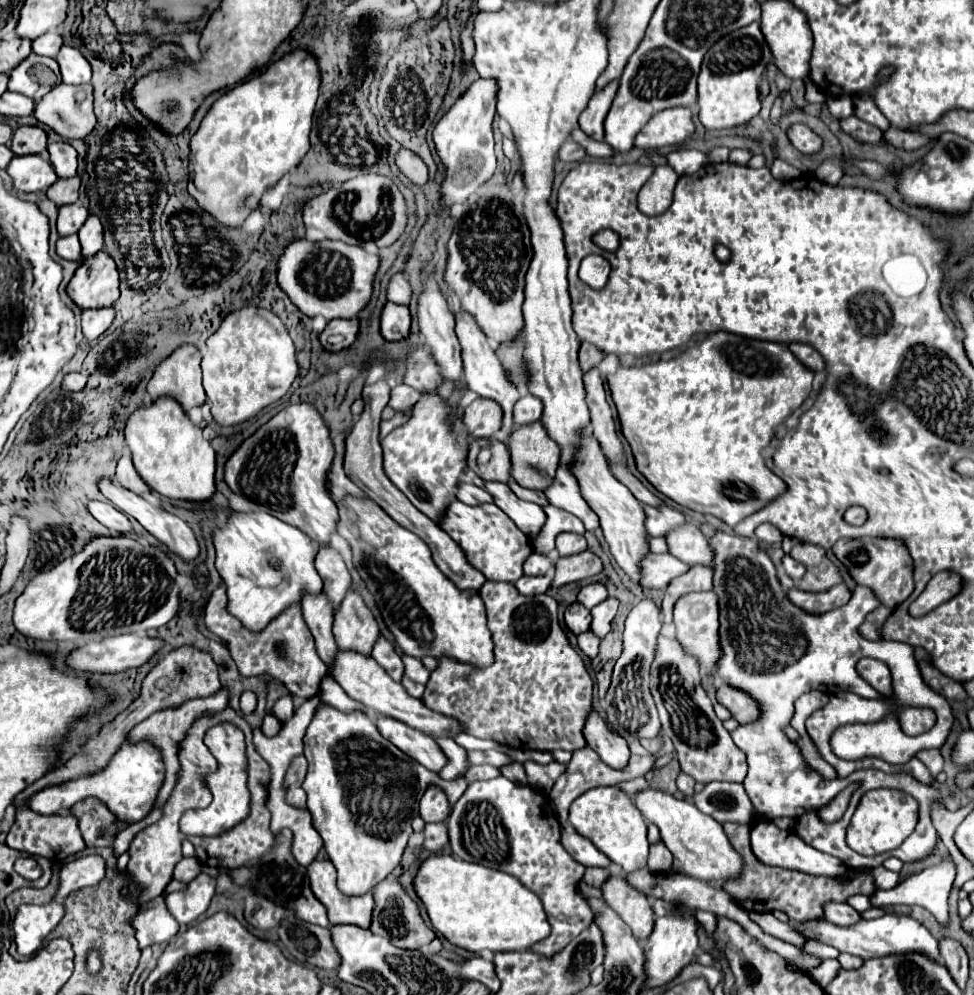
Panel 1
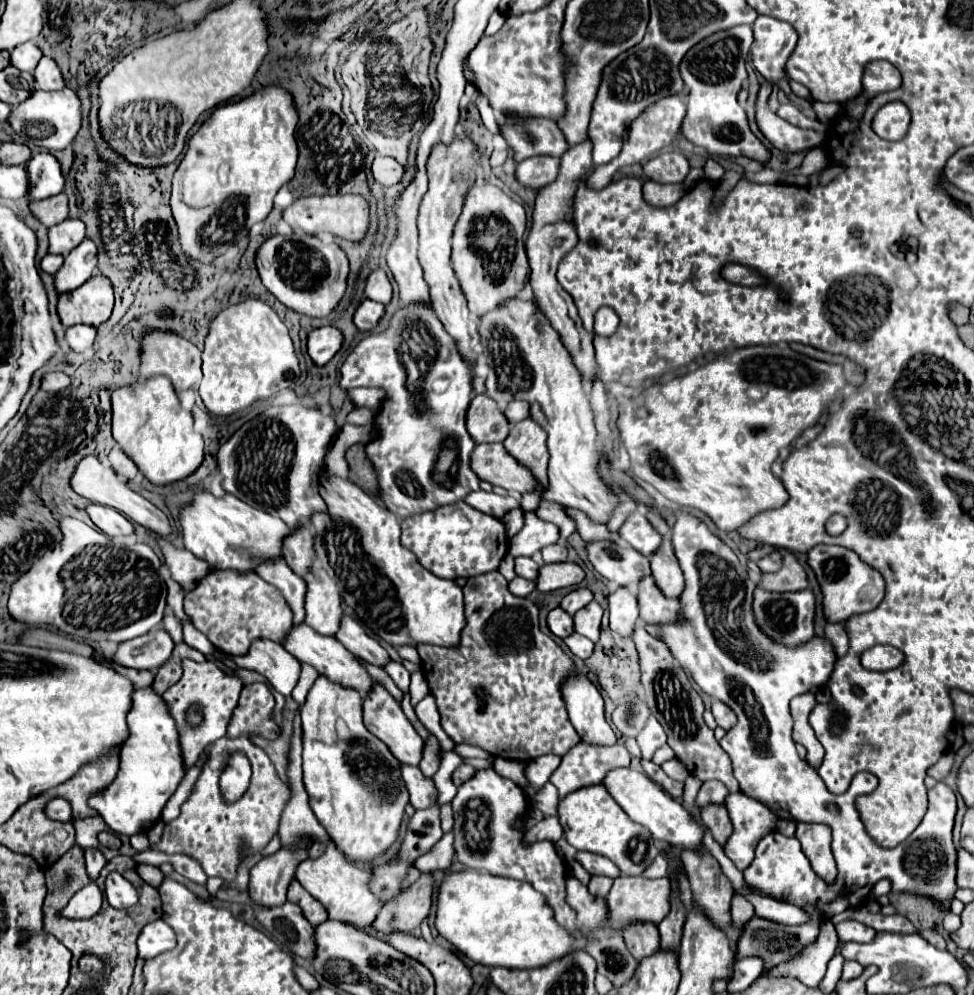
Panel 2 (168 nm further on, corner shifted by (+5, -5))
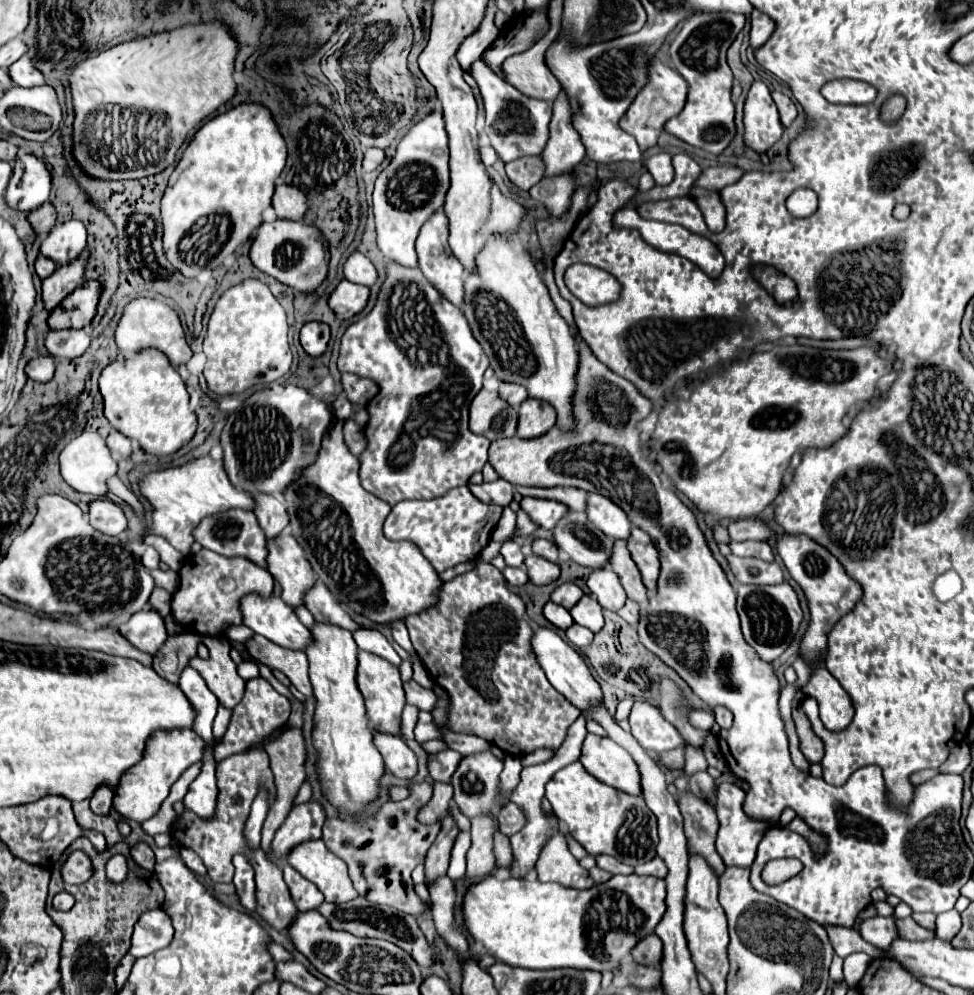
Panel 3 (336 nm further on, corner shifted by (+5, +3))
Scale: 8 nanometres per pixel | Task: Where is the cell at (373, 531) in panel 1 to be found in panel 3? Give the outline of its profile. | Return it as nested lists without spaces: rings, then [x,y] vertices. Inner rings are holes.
[[[335,420],[323,436],[315,464],[305,470],[305,474],[301,476],[301,480],[297,480],[297,484],[293,484],[293,488],[287,488],[285,502],[289,504],[289,512],[293,512],[289,530],[293,536],[297,536],[297,540],[301,540],[301,546],[305,548],[309,562],[317,572],[317,578],[333,592],[333,596],[343,606],[367,616],[375,624],[391,624],[411,614],[421,614],[437,606],[439,592],[445,582],[439,578],[435,568],[415,544],[391,542],[385,538],[383,524],[391,512],[391,506],[361,486],[359,460],[347,450],[341,430],[343,422]]]

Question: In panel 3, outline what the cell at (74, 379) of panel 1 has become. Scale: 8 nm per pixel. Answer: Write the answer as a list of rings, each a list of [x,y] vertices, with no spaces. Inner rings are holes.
[[[41,356],[41,358],[31,360],[31,362],[27,364],[25,372],[27,372],[27,376],[29,376],[31,380],[47,382],[47,380],[51,380],[53,374],[55,374],[55,362],[53,362],[51,356]]]

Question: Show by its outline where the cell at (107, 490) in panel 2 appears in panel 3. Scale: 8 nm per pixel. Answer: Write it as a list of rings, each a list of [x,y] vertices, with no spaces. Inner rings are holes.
[[[83,432],[77,440],[71,440],[65,446],[65,450],[61,452],[59,462],[61,462],[61,476],[71,488],[75,488],[77,492],[83,492],[83,494],[99,496],[99,498],[109,496],[107,480],[117,474],[117,462],[111,458],[109,448],[105,446],[105,440],[99,434]]]

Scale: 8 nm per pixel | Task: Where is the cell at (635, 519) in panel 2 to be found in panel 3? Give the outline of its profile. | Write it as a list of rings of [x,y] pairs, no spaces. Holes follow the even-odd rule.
[[[589,494],[587,504],[589,504],[587,516],[601,532],[605,532],[611,538],[629,540],[633,524],[629,522],[629,516],[621,506],[599,494]]]

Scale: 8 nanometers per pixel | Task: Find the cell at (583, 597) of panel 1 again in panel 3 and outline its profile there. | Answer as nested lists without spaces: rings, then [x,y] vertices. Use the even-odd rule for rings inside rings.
[[[567,582],[567,584],[561,584],[561,586],[557,586],[557,588],[553,590],[551,600],[557,602],[557,604],[561,604],[563,608],[571,610],[571,608],[581,600],[581,596],[583,596],[583,590],[581,590],[577,584]]]

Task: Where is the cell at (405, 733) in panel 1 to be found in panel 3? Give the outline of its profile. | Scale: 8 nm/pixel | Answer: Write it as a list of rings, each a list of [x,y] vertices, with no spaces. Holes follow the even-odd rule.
[[[359,652],[359,668],[357,668],[357,684],[365,698],[367,718],[371,728],[383,734],[401,736],[401,712],[405,708],[405,690],[399,678],[399,668],[381,660],[379,656],[369,656],[367,652]]]

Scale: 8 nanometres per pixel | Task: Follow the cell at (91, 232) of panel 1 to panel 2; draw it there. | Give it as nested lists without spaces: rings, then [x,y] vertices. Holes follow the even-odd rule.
[[[85,238],[73,252],[65,256],[61,270],[53,276],[57,294],[71,292],[85,284],[93,274],[97,274],[97,246]]]

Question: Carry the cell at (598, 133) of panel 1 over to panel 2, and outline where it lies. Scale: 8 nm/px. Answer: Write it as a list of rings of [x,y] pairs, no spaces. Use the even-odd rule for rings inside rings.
[[[589,140],[569,148],[561,156],[561,168],[559,168],[557,180],[553,184],[543,186],[537,194],[535,212],[533,212],[533,228],[531,228],[527,244],[525,244],[529,266],[531,266],[529,282],[533,286],[535,302],[545,312],[545,316],[551,320],[551,326],[561,334],[561,342],[571,352],[575,366],[581,368],[581,372],[587,380],[591,380],[597,374],[591,334],[583,330],[581,318],[577,316],[577,308],[575,308],[571,296],[557,282],[555,272],[557,272],[557,266],[563,260],[563,256],[567,252],[571,252],[579,240],[577,232],[575,232],[575,220],[573,220],[573,194],[575,194],[579,182],[585,180],[585,176],[591,168],[593,168],[593,160],[591,160],[591,142]]]

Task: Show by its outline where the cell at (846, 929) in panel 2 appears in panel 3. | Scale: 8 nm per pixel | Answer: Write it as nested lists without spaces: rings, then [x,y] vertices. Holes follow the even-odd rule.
[[[873,916],[863,920],[857,926],[859,934],[873,946],[877,948],[889,948],[889,944],[897,938],[897,928],[893,918],[883,918],[883,916]]]

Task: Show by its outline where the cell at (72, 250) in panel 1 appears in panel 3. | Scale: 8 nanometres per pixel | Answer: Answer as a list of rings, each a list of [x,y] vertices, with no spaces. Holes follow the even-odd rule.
[[[39,256],[39,258],[35,260],[35,272],[39,274],[39,278],[51,276],[53,270],[55,270],[55,262],[53,262],[53,260],[49,260],[49,258],[45,258],[45,256]]]

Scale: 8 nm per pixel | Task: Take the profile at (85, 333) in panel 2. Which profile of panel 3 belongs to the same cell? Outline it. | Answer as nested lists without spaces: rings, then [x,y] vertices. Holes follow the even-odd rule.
[[[49,330],[45,346],[57,358],[77,358],[91,344],[91,336],[85,330]]]

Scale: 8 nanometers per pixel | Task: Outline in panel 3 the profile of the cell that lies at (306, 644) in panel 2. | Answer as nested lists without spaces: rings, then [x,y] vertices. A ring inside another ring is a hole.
[[[249,594],[245,600],[241,600],[241,604],[245,626],[249,626],[255,634],[261,634],[291,650],[305,650],[313,642],[311,630],[301,624],[295,610],[289,608],[281,598],[261,598],[257,594]]]

